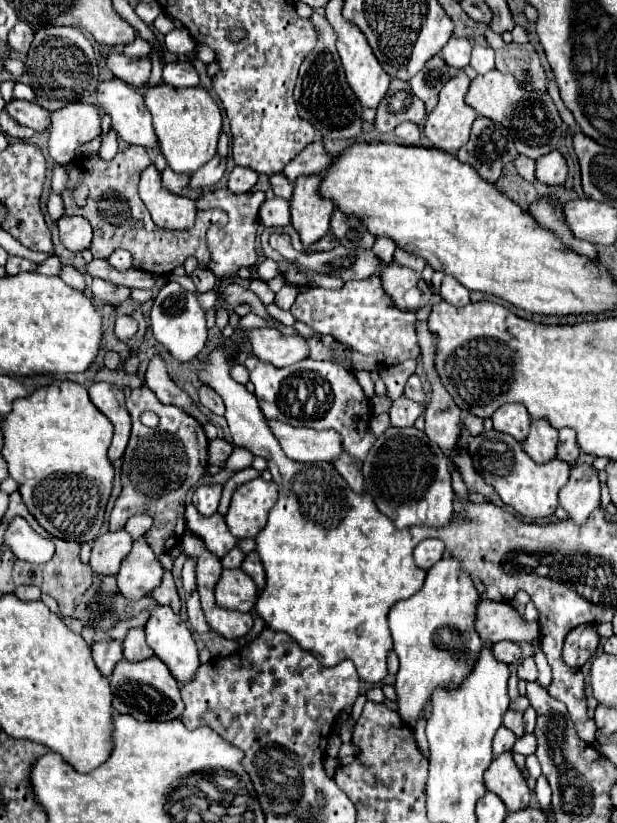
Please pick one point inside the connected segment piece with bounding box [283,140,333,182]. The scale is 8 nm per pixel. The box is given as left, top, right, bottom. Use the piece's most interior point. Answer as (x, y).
(315, 158)

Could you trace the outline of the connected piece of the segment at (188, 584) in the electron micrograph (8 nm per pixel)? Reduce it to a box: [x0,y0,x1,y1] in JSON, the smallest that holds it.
[183,558,195,594]

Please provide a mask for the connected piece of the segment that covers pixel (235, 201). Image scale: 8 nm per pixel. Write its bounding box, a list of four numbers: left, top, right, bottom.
[195,190,265,278]

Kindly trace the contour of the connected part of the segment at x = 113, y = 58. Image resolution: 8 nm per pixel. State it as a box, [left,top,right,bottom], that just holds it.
[105,52,151,88]

